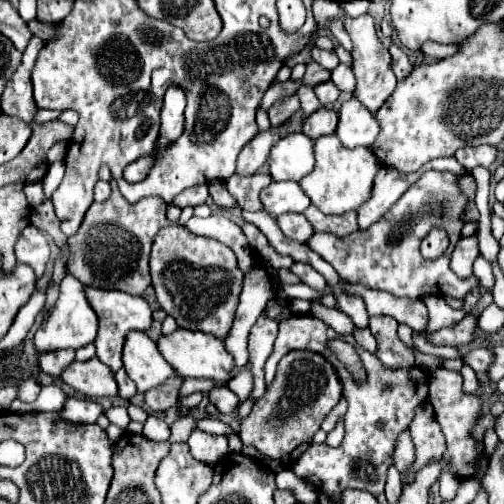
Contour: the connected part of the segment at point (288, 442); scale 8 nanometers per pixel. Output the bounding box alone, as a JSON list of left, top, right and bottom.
[240,350,342,466]

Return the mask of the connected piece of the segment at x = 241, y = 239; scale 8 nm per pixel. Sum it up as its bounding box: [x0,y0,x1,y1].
[186,214,254,272]

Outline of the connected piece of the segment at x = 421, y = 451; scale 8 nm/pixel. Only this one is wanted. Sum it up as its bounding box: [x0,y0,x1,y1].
[402,402,446,484]

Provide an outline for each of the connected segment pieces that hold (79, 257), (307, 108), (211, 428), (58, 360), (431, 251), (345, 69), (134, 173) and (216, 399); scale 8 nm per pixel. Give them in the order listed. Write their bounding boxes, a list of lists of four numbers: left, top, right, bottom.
[[68,186,172,296],[298,86,328,114],[196,418,234,434],[40,350,74,378],[422,228,448,260],[332,64,354,94],[124,156,154,182],[208,388,238,414]]

